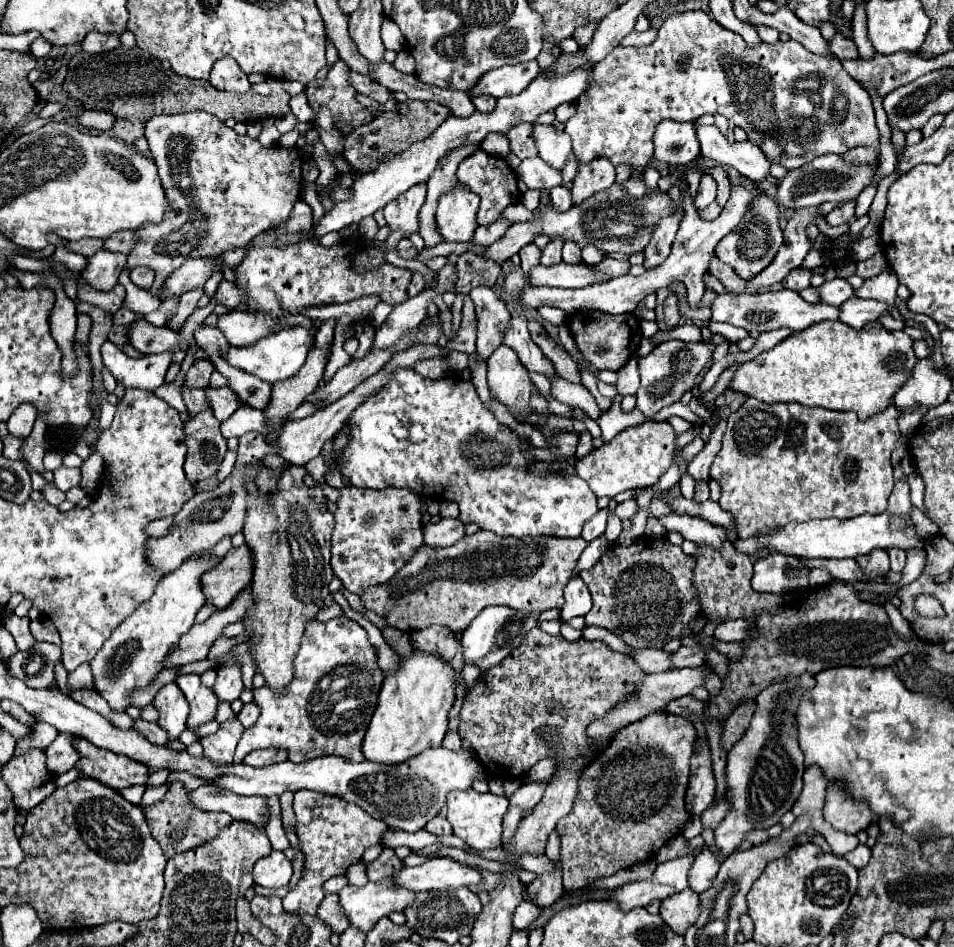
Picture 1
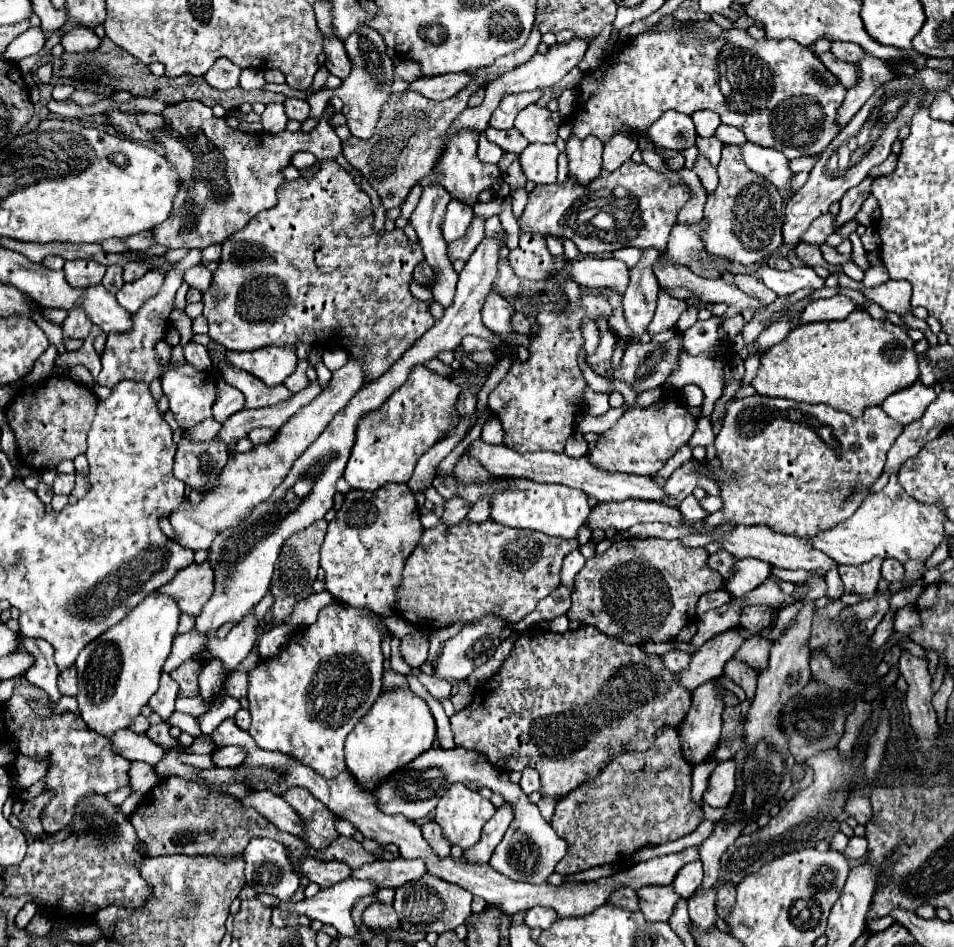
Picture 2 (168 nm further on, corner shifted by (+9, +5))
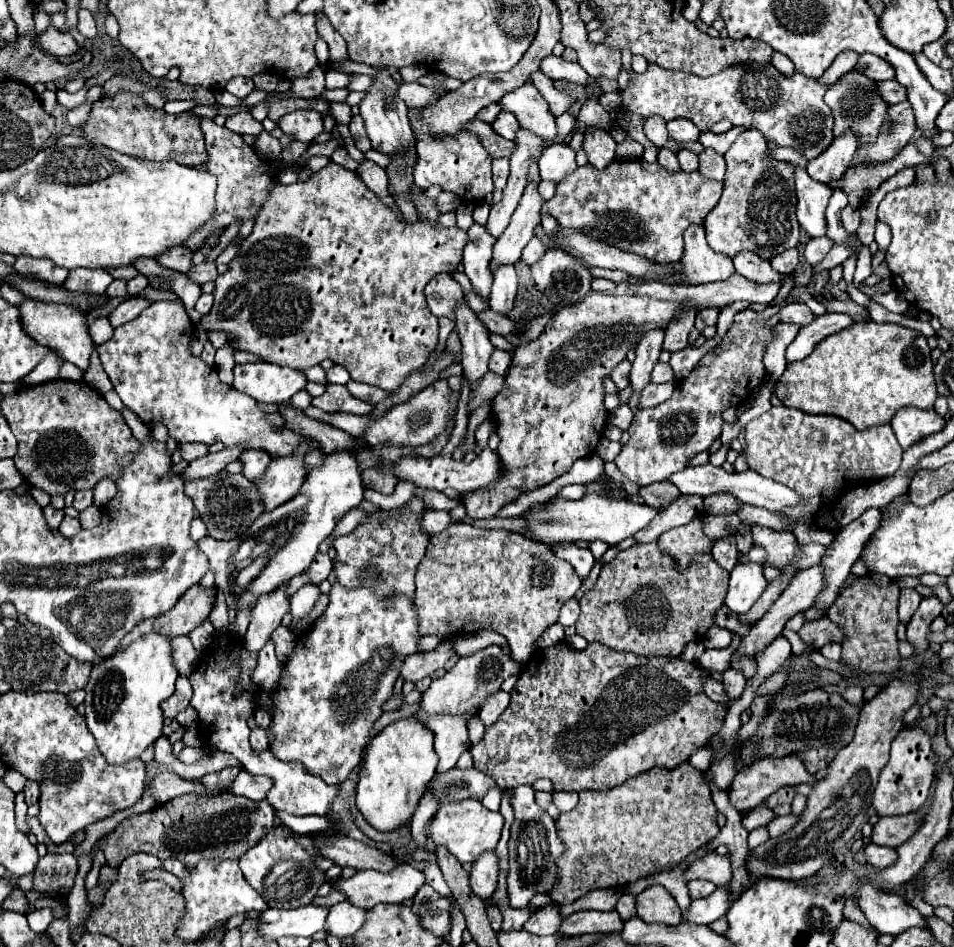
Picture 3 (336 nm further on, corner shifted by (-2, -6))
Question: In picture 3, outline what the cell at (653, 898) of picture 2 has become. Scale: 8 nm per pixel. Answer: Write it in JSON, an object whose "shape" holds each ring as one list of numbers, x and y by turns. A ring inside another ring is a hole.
{"shape":[[663,885,647,887,635,899,637,899,637,915,645,923,663,923,663,925,681,923,681,909,677,907,675,899]]}

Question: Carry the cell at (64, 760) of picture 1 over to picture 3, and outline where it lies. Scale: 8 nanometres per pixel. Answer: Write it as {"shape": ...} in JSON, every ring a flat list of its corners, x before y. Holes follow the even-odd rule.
{"shape":[[27,781,23,793,25,793,25,801,27,801,27,805,37,803,37,801,39,801,39,793,41,793,41,791,39,791,39,783,37,783,37,781]]}

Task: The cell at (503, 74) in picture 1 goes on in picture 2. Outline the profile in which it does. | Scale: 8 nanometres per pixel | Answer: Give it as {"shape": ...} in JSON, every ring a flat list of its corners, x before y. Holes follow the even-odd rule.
{"shape":[[448,72,432,78,418,78,408,86,408,90,420,92,430,100,446,100,458,94,458,90,466,88,466,84,470,82,474,82,474,74,470,72]]}

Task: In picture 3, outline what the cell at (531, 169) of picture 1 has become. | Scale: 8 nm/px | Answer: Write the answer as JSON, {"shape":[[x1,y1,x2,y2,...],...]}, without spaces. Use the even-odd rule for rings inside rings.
{"shape":[[567,143,545,147,539,157,539,171,543,181,561,181,577,169,575,151]]}

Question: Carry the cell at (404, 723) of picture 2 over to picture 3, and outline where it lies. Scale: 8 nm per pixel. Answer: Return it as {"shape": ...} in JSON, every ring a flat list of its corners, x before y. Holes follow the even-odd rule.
{"shape":[[399,719,387,725,369,741,363,765,359,769,357,809,377,831,393,831,401,823,409,823,419,799,435,775,437,755,433,751,433,733,413,719]]}

